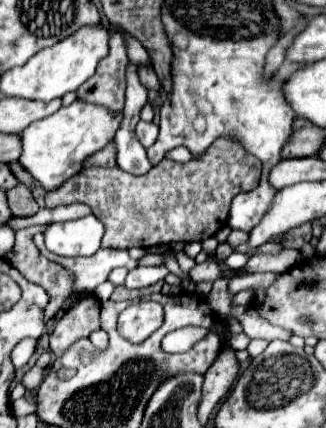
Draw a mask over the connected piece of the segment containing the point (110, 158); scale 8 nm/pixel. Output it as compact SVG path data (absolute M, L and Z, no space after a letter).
M114 140L104 146L104 150L98 150L96 154L88 156L84 160L84 166L82 168L88 168L88 166L116 166L116 148L114 148Z

